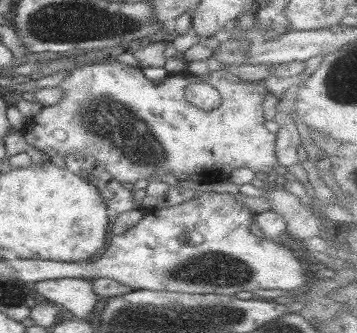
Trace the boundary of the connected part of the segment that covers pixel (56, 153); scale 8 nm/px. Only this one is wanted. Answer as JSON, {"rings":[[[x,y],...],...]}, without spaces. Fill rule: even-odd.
{"rings":[[[112,61],[102,62],[91,65],[81,65],[72,68],[69,74],[59,83],[56,84],[58,89],[60,89],[59,101],[56,101],[53,105],[42,106],[39,113],[36,113],[31,117],[31,123],[25,127],[25,133],[23,137],[25,143],[28,143],[41,151],[44,157],[65,157],[66,155],[73,155],[78,153],[81,157],[92,157],[97,163],[103,166],[103,169],[111,176],[115,181],[120,183],[133,183],[137,179],[147,179],[147,181],[159,180],[157,175],[171,175],[175,177],[177,181],[196,181],[196,182],[211,182],[216,180],[223,180],[229,176],[229,172],[232,169],[237,169],[237,167],[245,167],[245,169],[250,169],[253,172],[261,172],[268,174],[272,172],[275,167],[278,166],[278,161],[276,160],[274,154],[274,133],[269,132],[265,126],[263,126],[263,110],[261,107],[261,102],[267,91],[261,86],[253,86],[253,83],[249,81],[241,81],[238,77],[231,75],[228,71],[223,69],[216,70],[211,75],[211,82],[215,88],[215,91],[219,94],[220,102],[215,109],[209,111],[203,111],[202,109],[197,109],[193,107],[184,98],[184,87],[190,83],[195,83],[201,78],[191,74],[190,77],[182,77],[175,75],[174,73],[166,75],[161,81],[155,82],[151,81],[141,72],[141,68],[136,68],[123,64],[121,62]]]}

